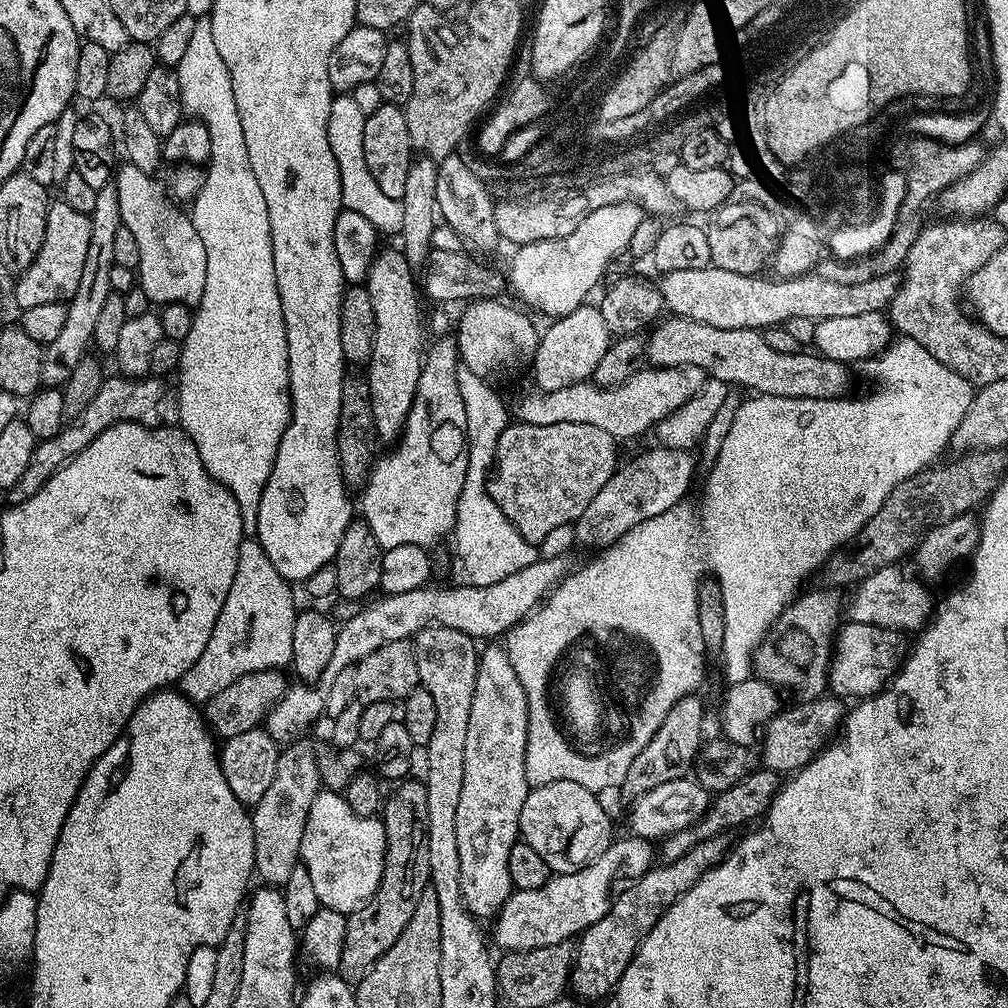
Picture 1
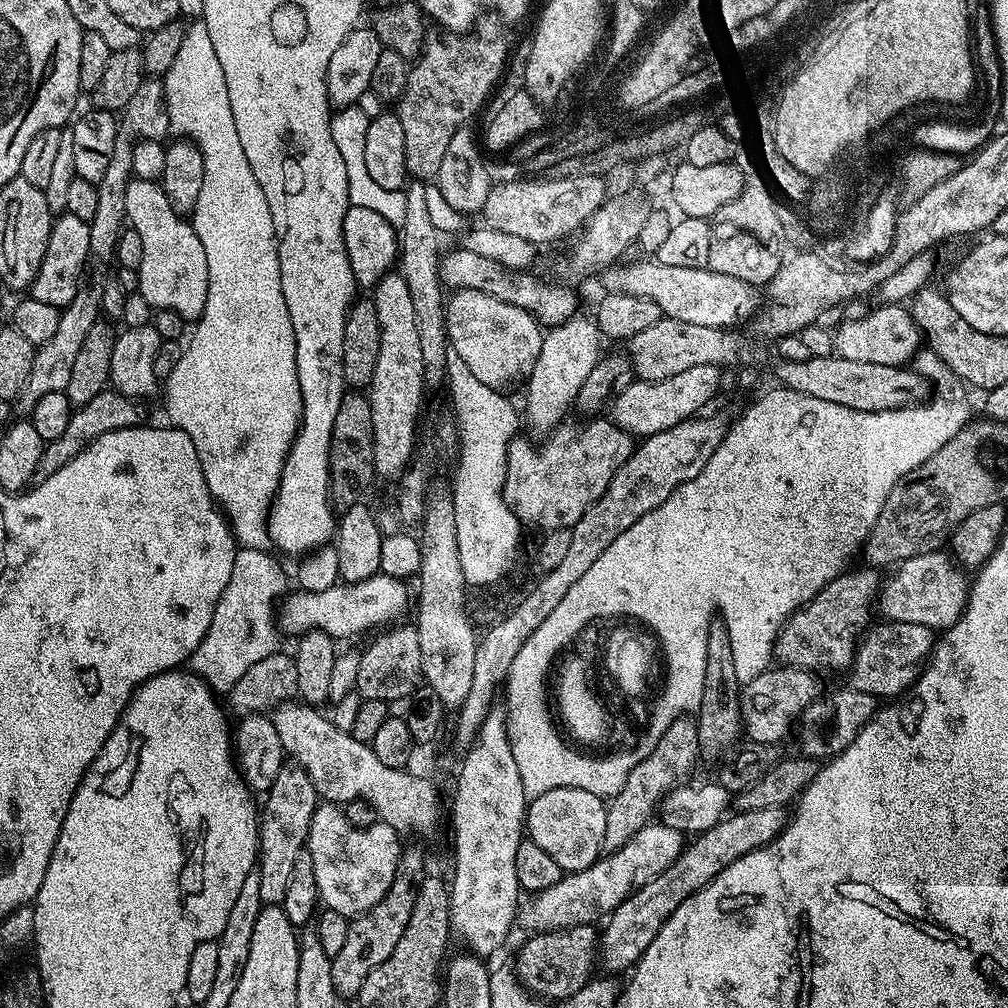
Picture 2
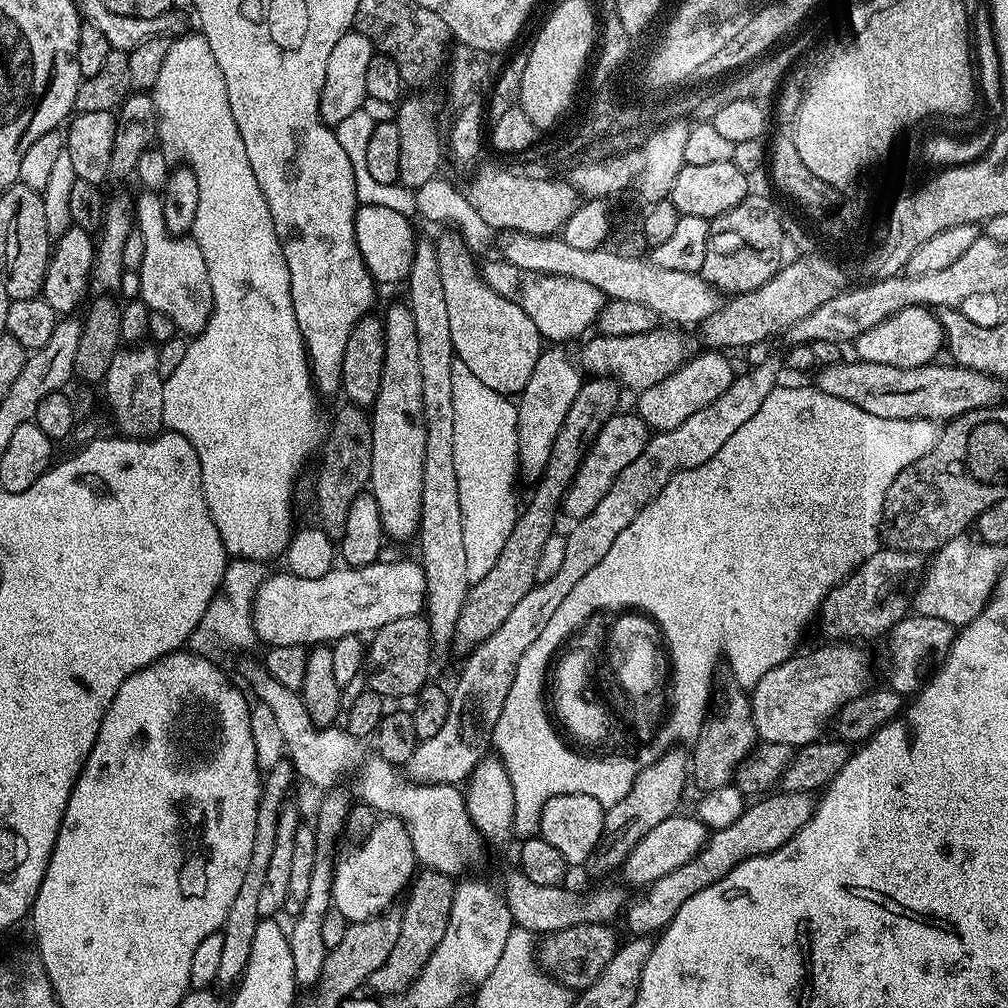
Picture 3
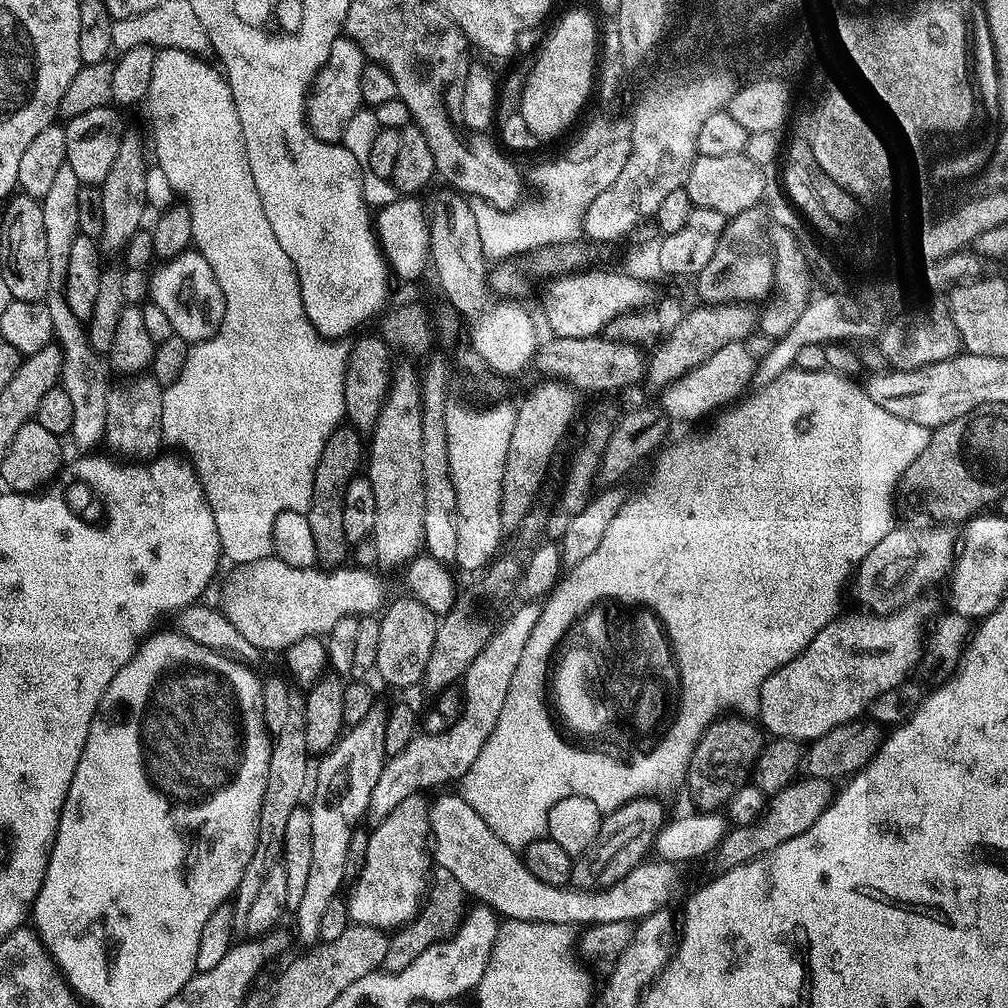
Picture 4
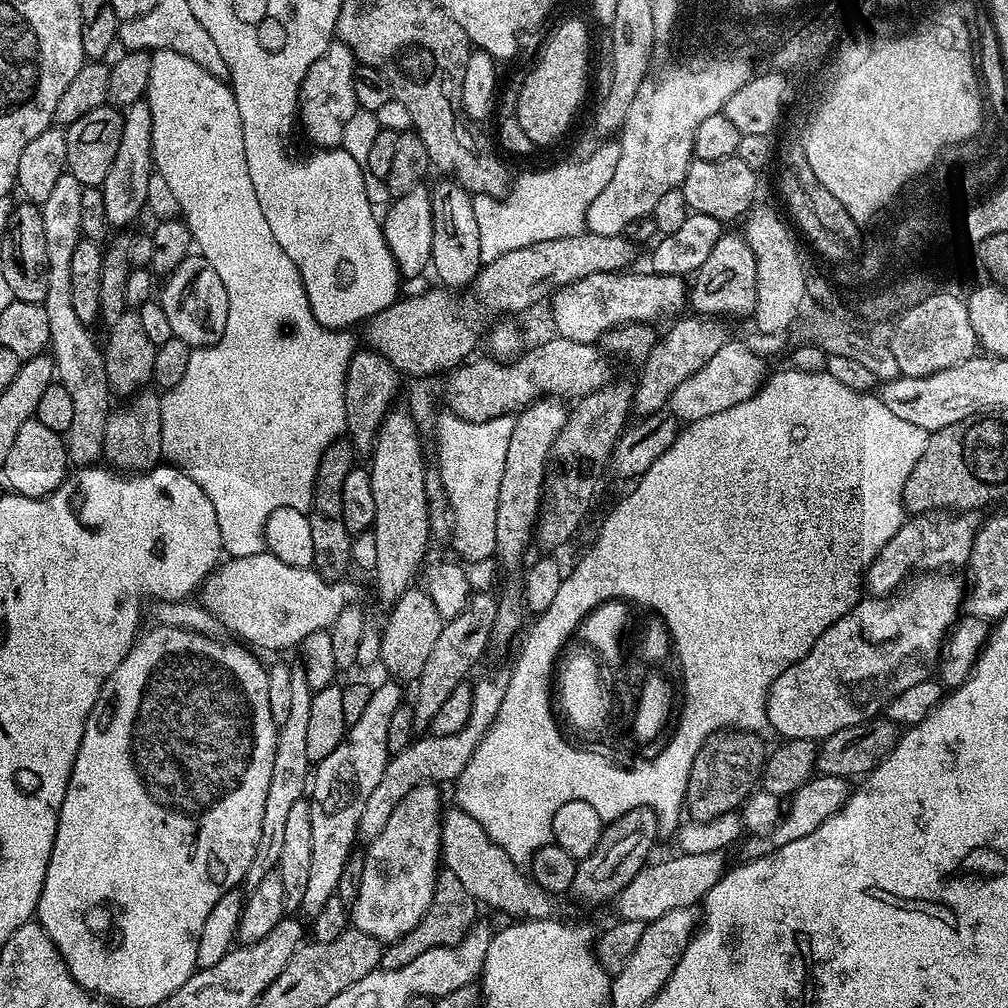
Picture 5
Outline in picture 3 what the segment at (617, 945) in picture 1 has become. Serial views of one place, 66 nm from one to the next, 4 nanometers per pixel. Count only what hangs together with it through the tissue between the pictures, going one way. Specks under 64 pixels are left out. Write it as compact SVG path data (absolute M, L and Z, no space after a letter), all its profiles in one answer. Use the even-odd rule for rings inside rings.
M783 790L773 791L763 798L757 799L757 804L749 803L744 813L730 826L722 826L715 829L708 836L705 844L696 857L690 858L688 862L670 871L647 885L639 894L636 901L629 903L626 908L628 916L628 928L631 935L636 938L648 938L668 927L668 923L674 918L678 910L682 910L686 898L694 898L698 890L706 890L706 886L714 886L734 866L746 862L755 856L765 856L774 850L781 848L816 812L817 801L807 792L786 792Z

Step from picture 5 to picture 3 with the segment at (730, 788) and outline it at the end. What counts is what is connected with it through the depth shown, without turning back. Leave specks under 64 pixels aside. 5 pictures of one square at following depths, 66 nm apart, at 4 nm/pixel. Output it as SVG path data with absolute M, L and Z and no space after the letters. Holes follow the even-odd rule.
M735 682L724 684L721 688L719 685L710 697L710 712L716 717L705 723L690 748L690 776L704 792L733 783L736 768L758 743L752 721L752 702L741 685Z

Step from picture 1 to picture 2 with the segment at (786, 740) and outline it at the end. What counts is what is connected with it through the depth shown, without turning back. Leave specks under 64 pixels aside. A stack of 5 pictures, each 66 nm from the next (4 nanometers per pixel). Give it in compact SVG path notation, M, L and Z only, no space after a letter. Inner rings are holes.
M851 686L840 688L837 692L825 691L798 717L798 727L794 732L794 740L800 743L799 755L809 756L810 759L824 762L837 756L866 726L866 722L878 711L877 697L870 694L862 694L860 690ZM800 728L800 729L799 729Z

